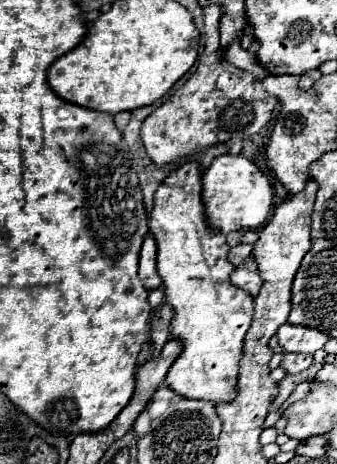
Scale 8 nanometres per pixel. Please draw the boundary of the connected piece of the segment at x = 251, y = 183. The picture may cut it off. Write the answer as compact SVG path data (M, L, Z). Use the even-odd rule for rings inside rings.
M223 154L217 156L211 166L203 172L201 200L205 206L205 216L209 226L229 234L235 230L261 228L273 206L273 186L269 178L243 154Z

